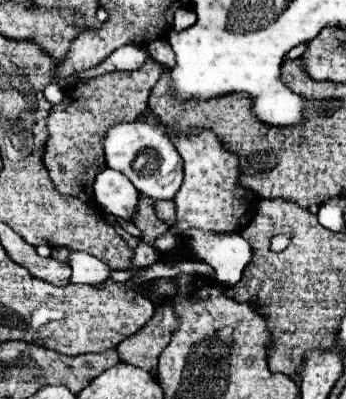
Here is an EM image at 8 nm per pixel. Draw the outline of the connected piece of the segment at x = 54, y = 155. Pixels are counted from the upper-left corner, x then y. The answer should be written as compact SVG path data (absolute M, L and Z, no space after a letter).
M149 57L141 69L135 71L113 71L95 77L93 81L85 81L81 91L77 91L77 99L65 95L65 99L57 105L51 105L47 117L47 133L49 139L45 143L43 163L53 179L55 187L65 195L75 195L89 205L93 201L93 181L97 173L105 167L105 159L101 153L101 137L105 127L113 121L133 121L139 113L147 109L147 99L153 85L167 71L167 65Z

